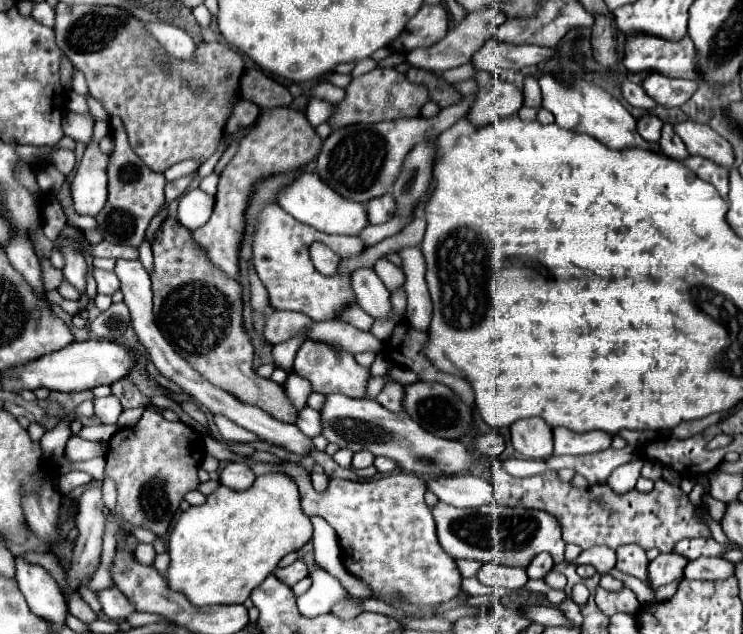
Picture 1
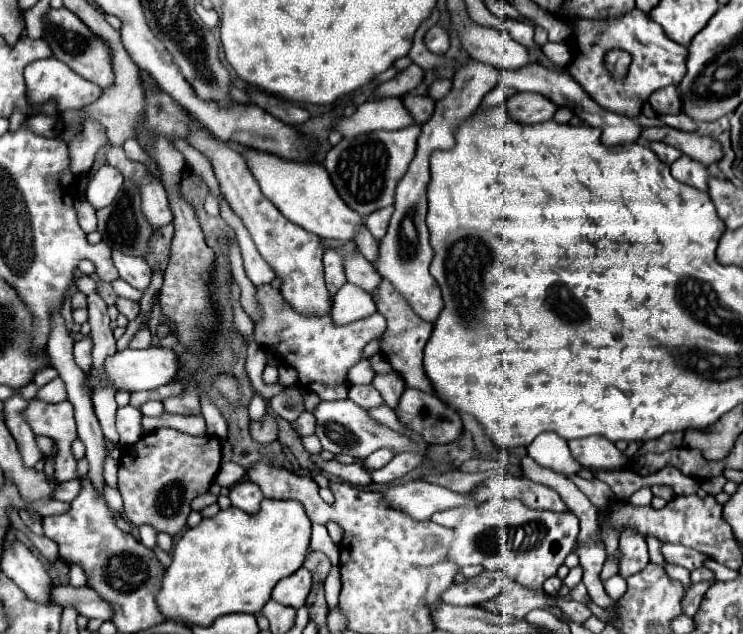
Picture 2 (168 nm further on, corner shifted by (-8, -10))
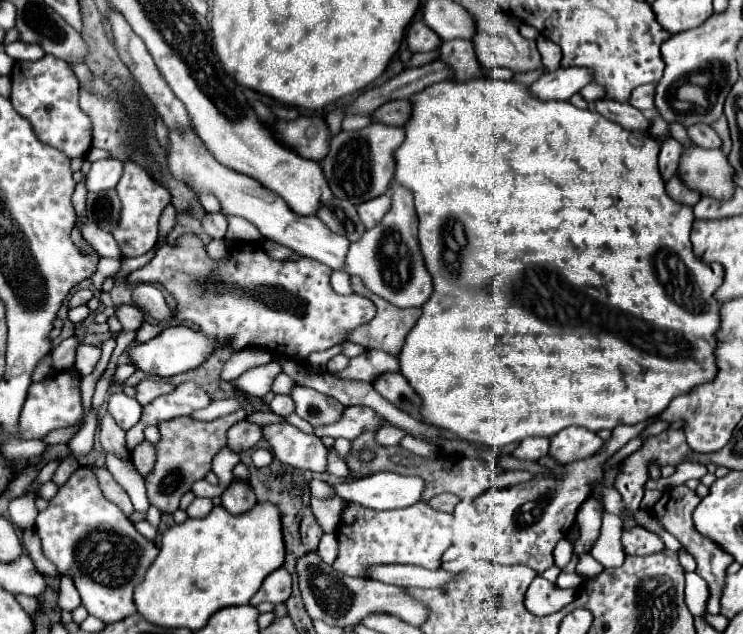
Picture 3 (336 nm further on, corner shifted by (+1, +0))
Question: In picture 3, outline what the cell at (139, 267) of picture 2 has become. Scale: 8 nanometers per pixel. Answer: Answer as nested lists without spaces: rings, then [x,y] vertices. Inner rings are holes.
[[[82,219],[80,233],[82,233],[82,237],[100,253],[100,257],[120,259],[120,249],[118,249],[118,243],[114,241],[112,233],[100,229],[98,225],[94,225],[92,221],[86,221],[86,219]]]

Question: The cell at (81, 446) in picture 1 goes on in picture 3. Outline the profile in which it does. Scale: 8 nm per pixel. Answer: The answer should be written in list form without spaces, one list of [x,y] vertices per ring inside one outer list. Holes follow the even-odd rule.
[[[68,455],[63,458],[57,467],[52,480],[61,486],[70,478],[72,473],[74,473],[80,467],[78,461],[73,455]]]

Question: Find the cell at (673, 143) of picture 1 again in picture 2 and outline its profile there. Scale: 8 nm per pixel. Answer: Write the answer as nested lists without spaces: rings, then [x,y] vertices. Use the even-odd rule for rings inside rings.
[[[681,155],[675,163],[671,163],[671,173],[677,177],[681,183],[697,187],[701,191],[707,191],[707,167],[697,163],[695,159]]]

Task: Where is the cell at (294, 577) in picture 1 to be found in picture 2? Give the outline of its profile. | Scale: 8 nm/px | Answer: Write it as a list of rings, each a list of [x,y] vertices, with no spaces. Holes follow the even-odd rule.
[[[301,567],[297,569],[293,575],[281,579],[275,589],[273,589],[273,599],[279,601],[279,603],[285,603],[289,607],[301,607],[307,599],[311,591],[311,575],[309,575],[309,569]]]

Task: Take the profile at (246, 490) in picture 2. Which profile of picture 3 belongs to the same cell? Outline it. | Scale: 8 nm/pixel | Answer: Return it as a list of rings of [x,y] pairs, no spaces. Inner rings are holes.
[[[234,481],[224,493],[222,493],[222,507],[232,515],[242,515],[244,511],[252,509],[256,505],[254,491],[244,481]]]

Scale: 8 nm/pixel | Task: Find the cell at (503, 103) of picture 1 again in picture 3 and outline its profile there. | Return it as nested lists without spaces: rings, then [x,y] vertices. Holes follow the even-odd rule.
[[[558,69],[554,73],[544,73],[530,91],[538,99],[570,99],[574,93],[578,93],[582,87],[592,83],[592,77],[588,77],[588,69]]]

